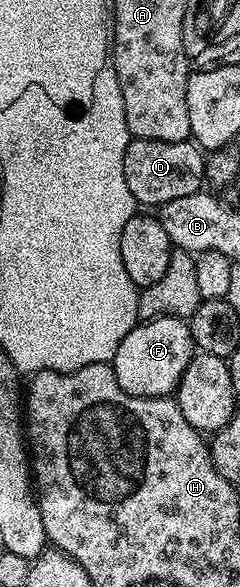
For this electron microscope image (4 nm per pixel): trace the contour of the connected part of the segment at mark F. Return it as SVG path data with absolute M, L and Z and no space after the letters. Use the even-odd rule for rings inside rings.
M167 315L137 322L136 326L130 329L130 333L122 337L122 345L118 345L118 353L114 353L110 365L114 369L118 385L126 393L134 397L162 399L175 392L193 354L194 346L189 324L185 320Z

